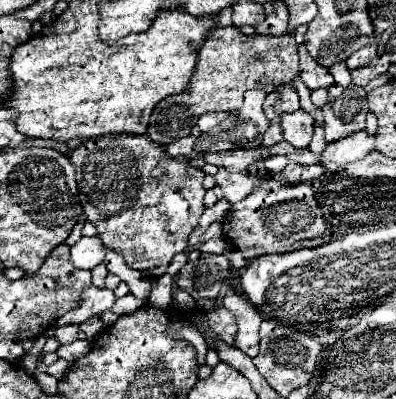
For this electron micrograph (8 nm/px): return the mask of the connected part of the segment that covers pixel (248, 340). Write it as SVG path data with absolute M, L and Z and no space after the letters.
M233 289L225 293L223 307L229 309L237 319L237 335L233 345L241 349L245 355L255 357L259 351L259 325L263 321L259 311L255 311L253 305Z

